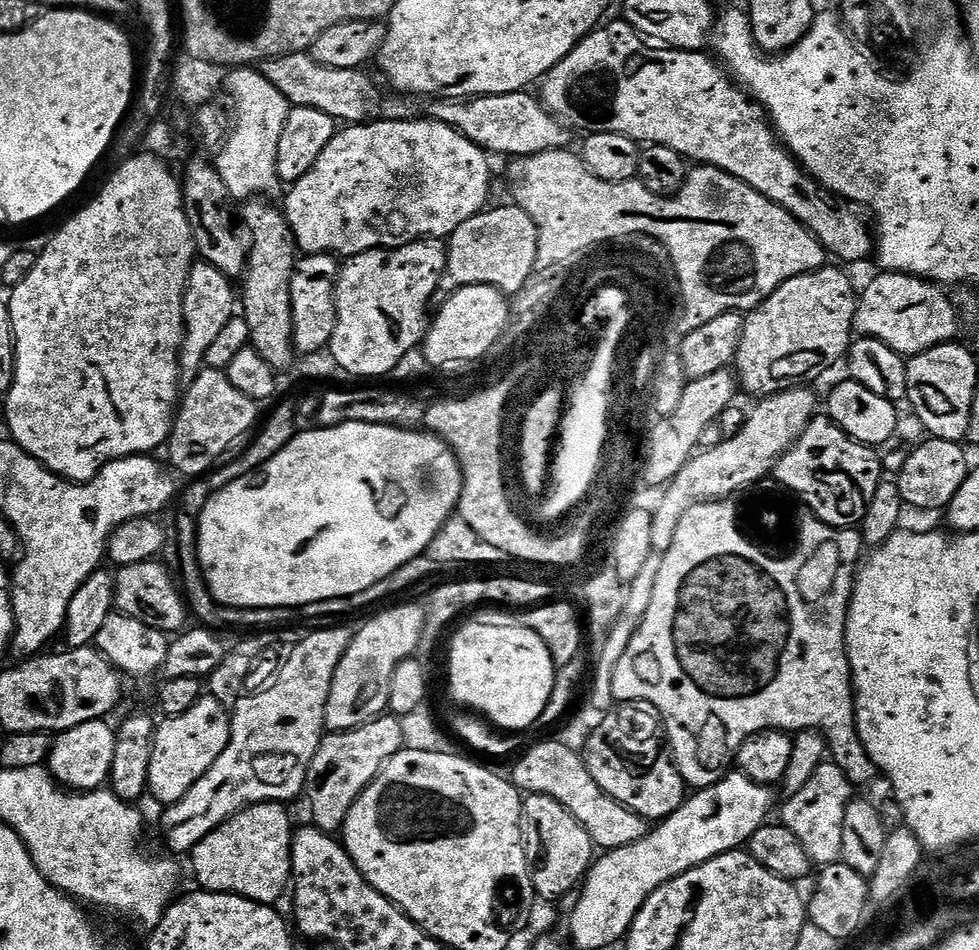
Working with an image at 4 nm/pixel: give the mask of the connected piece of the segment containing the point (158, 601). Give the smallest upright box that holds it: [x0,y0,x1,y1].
[114,559,189,634]

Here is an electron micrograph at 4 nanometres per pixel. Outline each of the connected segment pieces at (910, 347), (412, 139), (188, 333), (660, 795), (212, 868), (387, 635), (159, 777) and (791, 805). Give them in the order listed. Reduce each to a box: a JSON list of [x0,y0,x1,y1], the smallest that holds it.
[[855,271,956,358],[282,118,492,258],[180,262,238,382],[582,702,686,821],[190,803,294,904],[324,604,425,732],[148,695,232,806],[779,762,854,865]]

